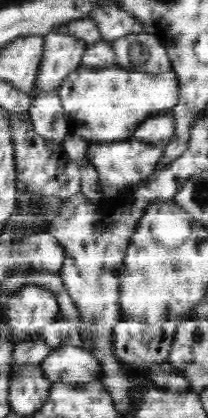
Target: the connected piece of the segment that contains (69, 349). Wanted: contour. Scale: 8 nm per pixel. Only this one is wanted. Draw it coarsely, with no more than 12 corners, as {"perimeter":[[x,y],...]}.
{"perimeter":[[84,347],[55,349],[41,364],[52,385],[84,385],[103,375]]}

